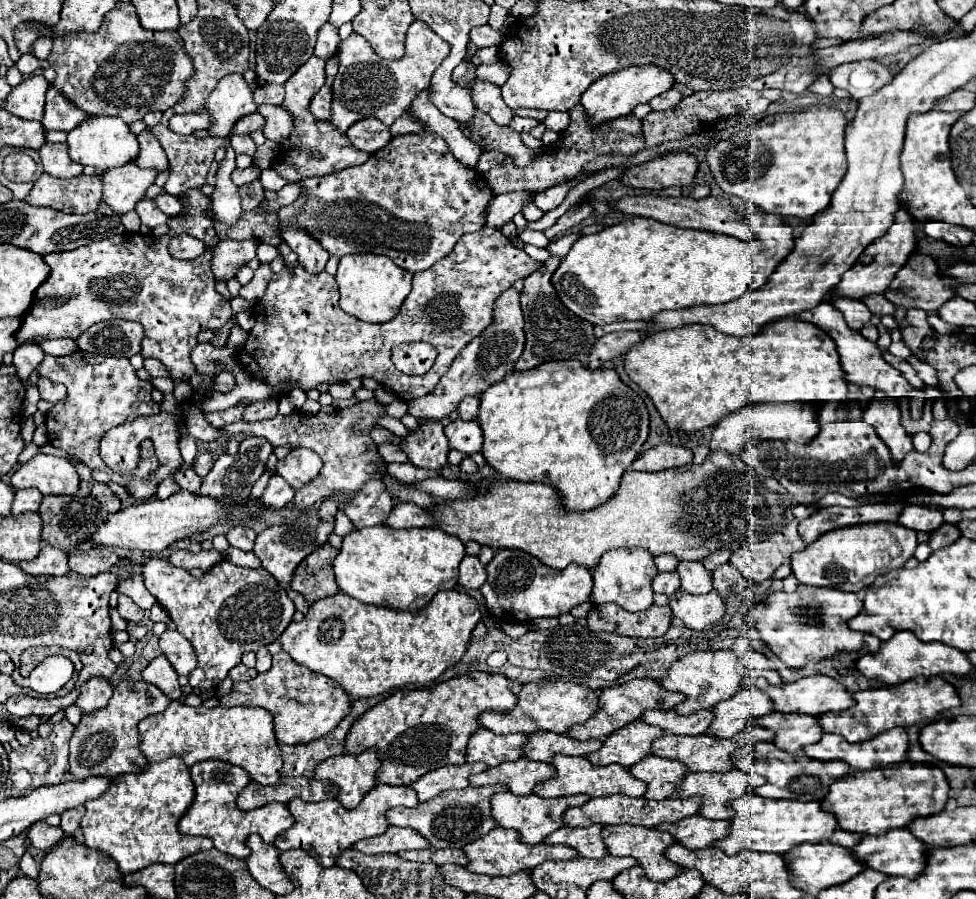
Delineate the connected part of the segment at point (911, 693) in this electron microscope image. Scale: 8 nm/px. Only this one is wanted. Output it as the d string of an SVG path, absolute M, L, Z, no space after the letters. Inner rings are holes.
M915 677L911 681L905 681L903 685L857 691L853 693L853 699L853 711L859 713L863 721L871 725L871 729L879 731L887 731L891 727L911 727L921 721L933 721L943 709L959 707L959 693L955 693L955 687L943 677Z

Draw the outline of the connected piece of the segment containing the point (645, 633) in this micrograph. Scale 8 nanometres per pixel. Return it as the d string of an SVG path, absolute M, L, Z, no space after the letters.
M593 605L587 615L587 627L591 631L611 631L631 637L661 637L671 625L671 607L651 605L647 611L631 613L619 609L619 605Z

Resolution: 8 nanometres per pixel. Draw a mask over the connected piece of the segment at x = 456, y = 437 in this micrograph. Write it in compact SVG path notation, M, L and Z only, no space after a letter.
M451 421L445 425L445 435L449 439L449 449L457 449L465 455L473 455L481 451L483 431L477 421Z

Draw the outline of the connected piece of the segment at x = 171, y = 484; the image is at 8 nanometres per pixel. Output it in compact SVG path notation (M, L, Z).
M171 473L167 479L163 479L161 483L159 483L159 487L157 487L157 497L159 499L167 499L169 495L173 495L175 491L179 491L179 487L175 485L175 473Z

